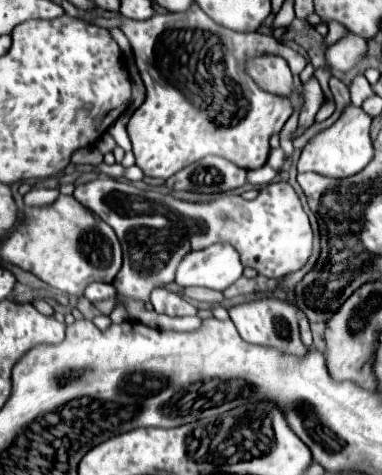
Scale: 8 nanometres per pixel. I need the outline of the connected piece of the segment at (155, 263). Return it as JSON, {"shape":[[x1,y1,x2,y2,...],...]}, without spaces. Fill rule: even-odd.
{"shape":[[110,176,96,178,88,184,76,186,74,198,90,208,94,214,98,214,108,226,114,228,120,244,122,244,122,256,124,264,114,278,114,288,118,290,116,306,110,314,112,322,124,322,128,320,128,312,124,306,124,300,142,300,148,302,150,292,156,286,166,286,174,282,174,274,178,268,178,262,190,252,190,250,202,250,214,242,230,242,246,268,254,268,260,276,266,278,282,278,290,272,300,270,310,254,312,254,312,228,308,214,304,212,298,194,288,182,272,182,260,190,260,194,254,200,244,200,242,196,222,196,210,202,186,202,178,200,170,194,154,192,154,190,138,190,134,184,128,184,126,180,112,180]]}

